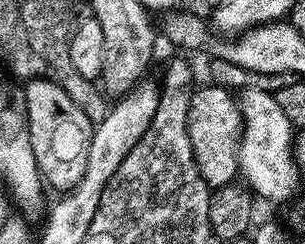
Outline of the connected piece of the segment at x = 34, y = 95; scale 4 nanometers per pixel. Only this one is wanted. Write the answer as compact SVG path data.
M35 79L23 86L24 110L28 116L30 147L34 147L34 159L40 168L40 176L56 191L73 189L86 171L86 155L90 151L90 139L94 122L66 95L62 87L53 81Z

